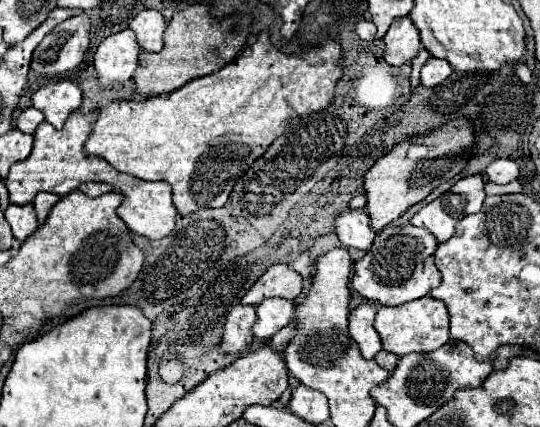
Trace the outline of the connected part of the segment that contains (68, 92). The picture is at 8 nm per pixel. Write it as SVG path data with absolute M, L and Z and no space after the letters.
M70 80L48 84L34 92L32 106L44 112L46 120L54 124L54 128L60 128L66 118L82 106L82 90Z

